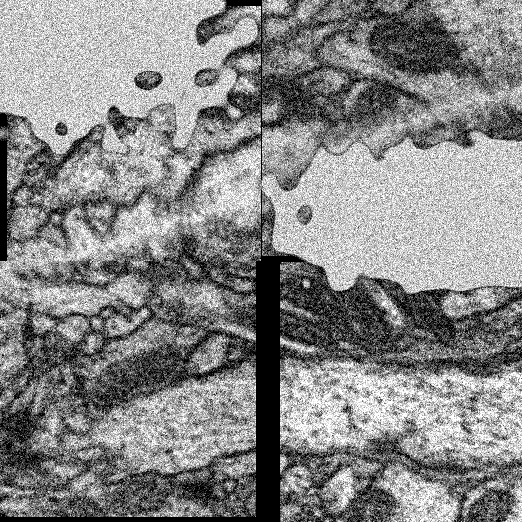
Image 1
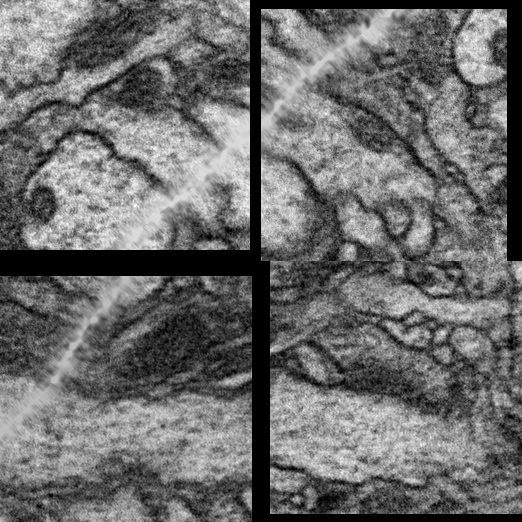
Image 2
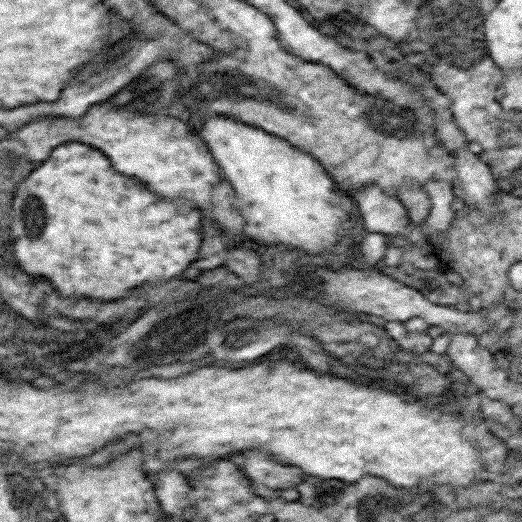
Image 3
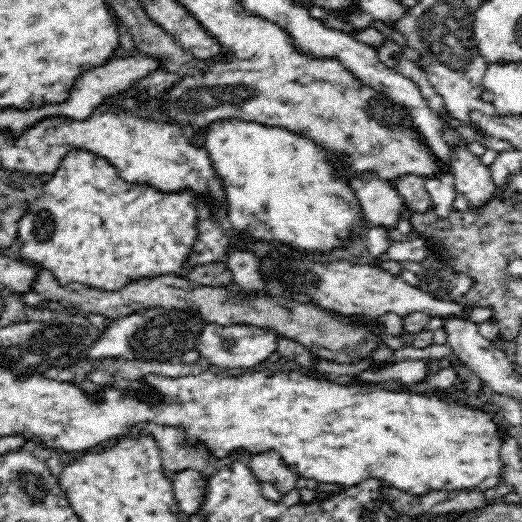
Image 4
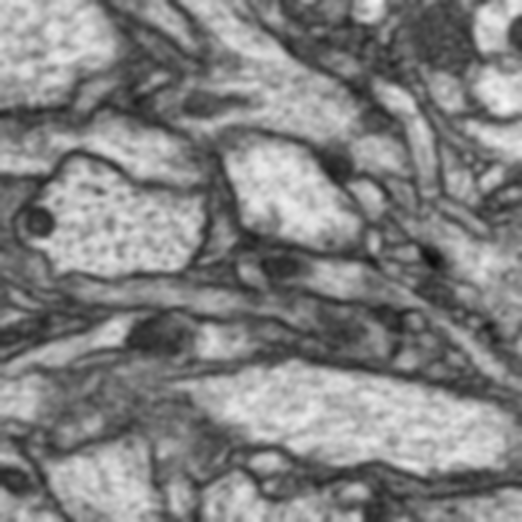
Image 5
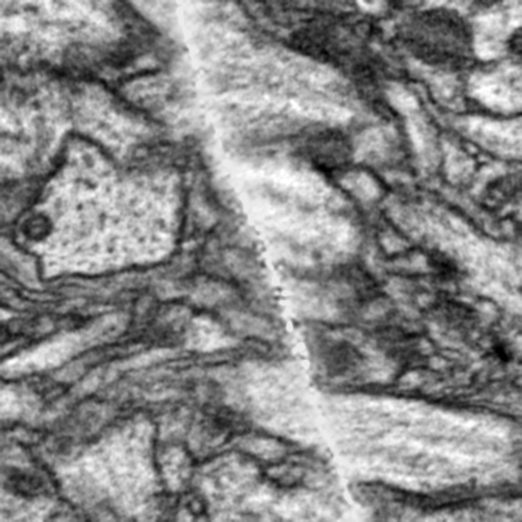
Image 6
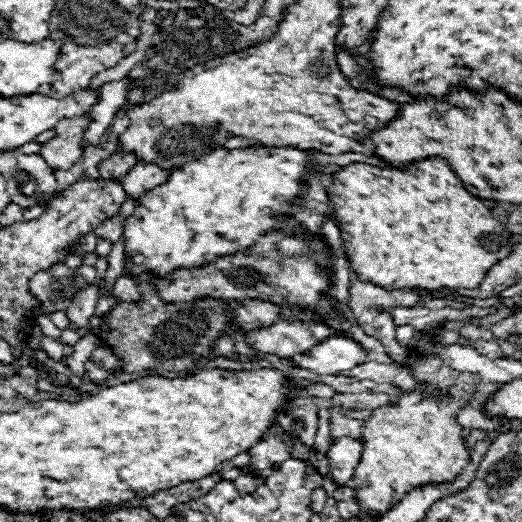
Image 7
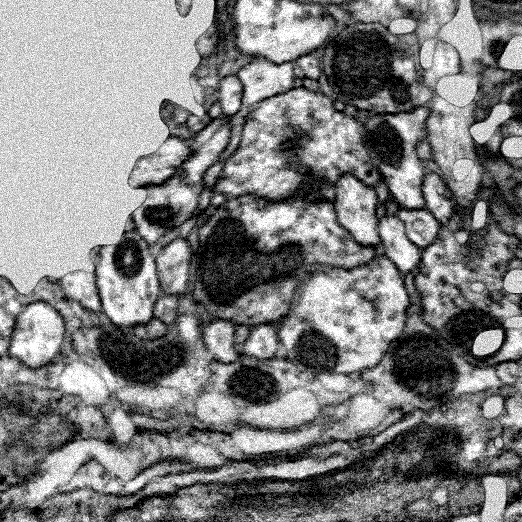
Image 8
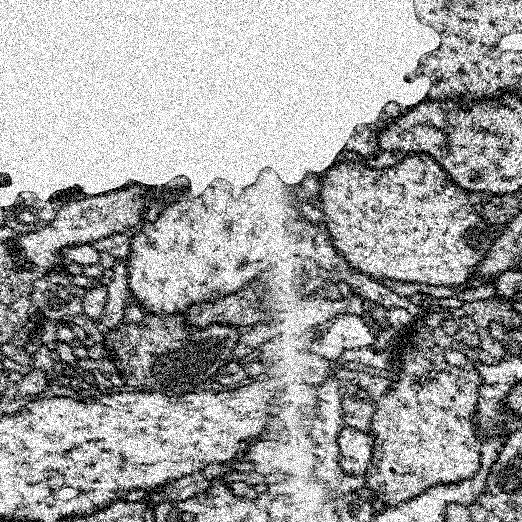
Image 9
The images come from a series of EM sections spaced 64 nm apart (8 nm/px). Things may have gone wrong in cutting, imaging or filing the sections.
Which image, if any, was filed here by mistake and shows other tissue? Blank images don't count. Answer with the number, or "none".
8

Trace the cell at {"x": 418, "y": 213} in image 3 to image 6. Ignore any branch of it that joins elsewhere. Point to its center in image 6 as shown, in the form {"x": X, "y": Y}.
{"x": 395, "y": 177}

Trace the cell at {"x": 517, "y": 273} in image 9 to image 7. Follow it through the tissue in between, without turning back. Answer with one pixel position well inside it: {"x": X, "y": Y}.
{"x": 519, "y": 289}

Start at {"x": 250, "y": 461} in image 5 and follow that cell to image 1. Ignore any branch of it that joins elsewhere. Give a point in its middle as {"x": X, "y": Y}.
{"x": 244, "y": 465}

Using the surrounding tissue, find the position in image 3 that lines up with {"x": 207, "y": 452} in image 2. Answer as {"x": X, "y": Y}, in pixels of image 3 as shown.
{"x": 213, "y": 426}

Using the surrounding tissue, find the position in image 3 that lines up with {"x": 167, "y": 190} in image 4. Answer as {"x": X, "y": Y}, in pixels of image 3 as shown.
{"x": 168, "y": 190}

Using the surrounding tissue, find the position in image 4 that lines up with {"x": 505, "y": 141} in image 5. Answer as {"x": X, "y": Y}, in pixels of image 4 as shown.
{"x": 514, "y": 132}

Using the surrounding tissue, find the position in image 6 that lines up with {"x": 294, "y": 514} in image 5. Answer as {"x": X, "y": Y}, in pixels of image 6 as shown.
{"x": 301, "y": 507}

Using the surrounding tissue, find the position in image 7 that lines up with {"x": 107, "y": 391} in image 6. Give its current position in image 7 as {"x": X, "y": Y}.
{"x": 411, "y": 396}

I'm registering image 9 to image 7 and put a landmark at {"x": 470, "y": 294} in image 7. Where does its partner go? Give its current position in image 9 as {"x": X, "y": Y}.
{"x": 456, "y": 290}

